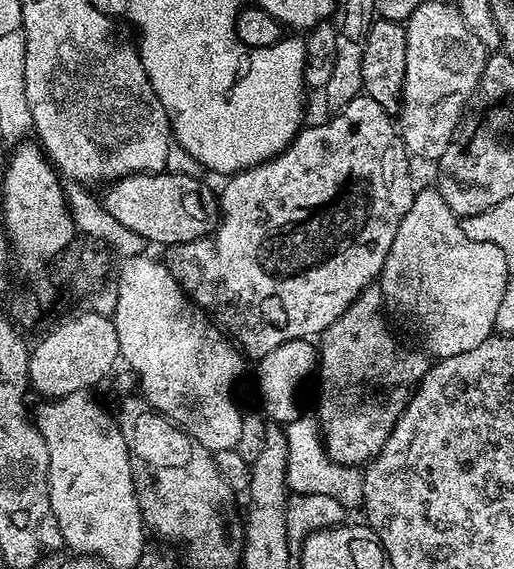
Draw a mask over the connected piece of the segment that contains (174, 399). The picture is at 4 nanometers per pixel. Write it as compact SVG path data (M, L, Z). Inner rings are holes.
M149 256L127 258L116 280L116 310L113 316L120 340L120 358L134 369L142 385L141 397L158 413L191 434L212 452L233 450L240 438L243 411L234 403L234 381L242 370L244 355L205 310L195 306L172 276L165 261Z

